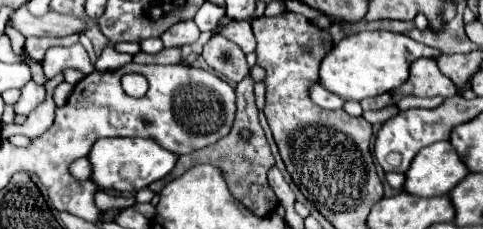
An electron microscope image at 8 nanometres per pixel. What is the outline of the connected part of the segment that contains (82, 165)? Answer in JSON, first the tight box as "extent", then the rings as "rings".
{"extent":[70,157,91,180],"rings":[[[86,157],[75,160],[70,165],[70,172],[77,180],[90,179],[91,171],[91,164]]]}

